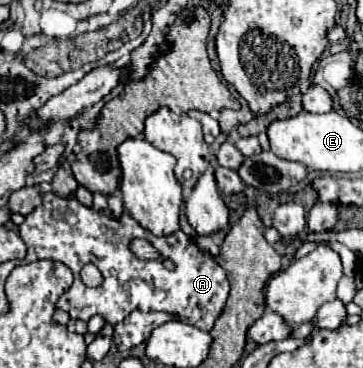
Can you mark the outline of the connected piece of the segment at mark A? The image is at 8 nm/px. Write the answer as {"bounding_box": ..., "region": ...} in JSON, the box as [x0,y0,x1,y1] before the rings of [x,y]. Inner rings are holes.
{"bounding_box":[18,191,230,331],"region":[[[52,191],[42,197],[40,207],[26,215],[18,231],[28,247],[24,263],[52,259],[72,269],[74,283],[58,301],[58,307],[68,311],[72,319],[88,321],[92,315],[102,315],[104,321],[116,325],[134,309],[164,311],[188,325],[210,331],[226,305],[230,285],[224,269],[214,261],[212,255],[206,259],[206,255],[196,247],[194,239],[184,231],[156,237],[136,223],[126,211],[118,219],[110,209],[96,211],[94,207],[82,205],[76,197],[58,197]],[[132,237],[148,239],[164,257],[176,263],[176,269],[168,271],[162,261],[138,259],[128,247]],[[84,263],[94,263],[102,271],[104,283],[100,287],[90,289],[80,281],[80,269]]]}

